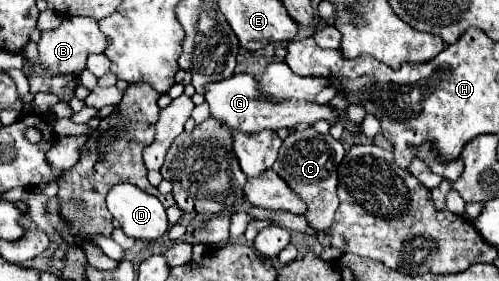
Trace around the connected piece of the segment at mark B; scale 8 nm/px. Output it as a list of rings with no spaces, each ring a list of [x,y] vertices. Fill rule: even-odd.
[[[67,17],[67,19],[63,19],[63,23],[57,29],[41,33],[41,39],[37,43],[39,57],[27,69],[23,69],[23,73],[25,73],[25,77],[31,77],[31,75],[75,75],[85,69],[85,61],[91,53],[103,53],[105,47],[107,47],[107,39],[95,19]]]

